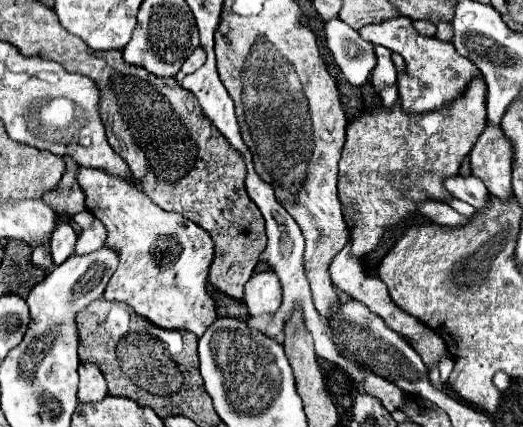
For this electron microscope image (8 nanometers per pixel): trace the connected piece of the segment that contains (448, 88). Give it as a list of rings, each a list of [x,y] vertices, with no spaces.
[[[394,17],[376,25],[366,25],[358,33],[366,41],[384,45],[404,57],[405,69],[398,74],[398,91],[402,107],[410,113],[440,109],[440,105],[446,105],[448,101],[452,101],[452,97],[464,93],[464,83],[472,81],[472,77],[480,73],[480,69],[476,69],[472,61],[456,53],[453,43],[442,43],[436,37],[422,37],[420,33],[416,33],[410,17]]]

